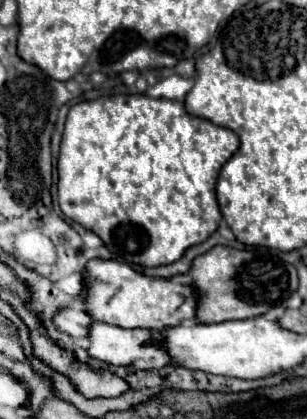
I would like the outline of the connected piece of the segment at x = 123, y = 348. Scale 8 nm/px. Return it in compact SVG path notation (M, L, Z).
M91 322L89 326L89 346L87 346L87 354L91 358L97 358L105 364L113 364L113 366L133 366L139 370L155 370L167 364L173 364L173 360L159 348L159 346L145 346L145 340L153 338L153 332L149 330L125 330L119 326L109 326L105 322Z

